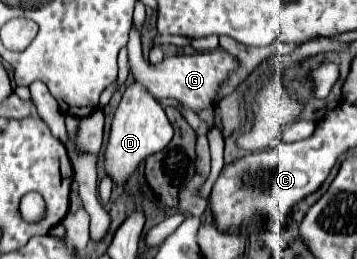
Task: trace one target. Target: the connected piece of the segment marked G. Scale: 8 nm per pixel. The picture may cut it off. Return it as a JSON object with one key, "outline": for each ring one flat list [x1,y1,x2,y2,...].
{"outline":[[132,24,132,32,128,36,126,50,128,50,130,72,138,84,142,84,154,98,180,100,192,112,212,106,218,84,224,82,228,78,228,74,238,66,236,60,220,48,212,50,212,52,196,52,192,56,172,56,172,58,164,58,164,62,160,62,160,64,150,64,144,60,144,56,140,52,140,38,138,38,138,30,134,28,134,24]]}

